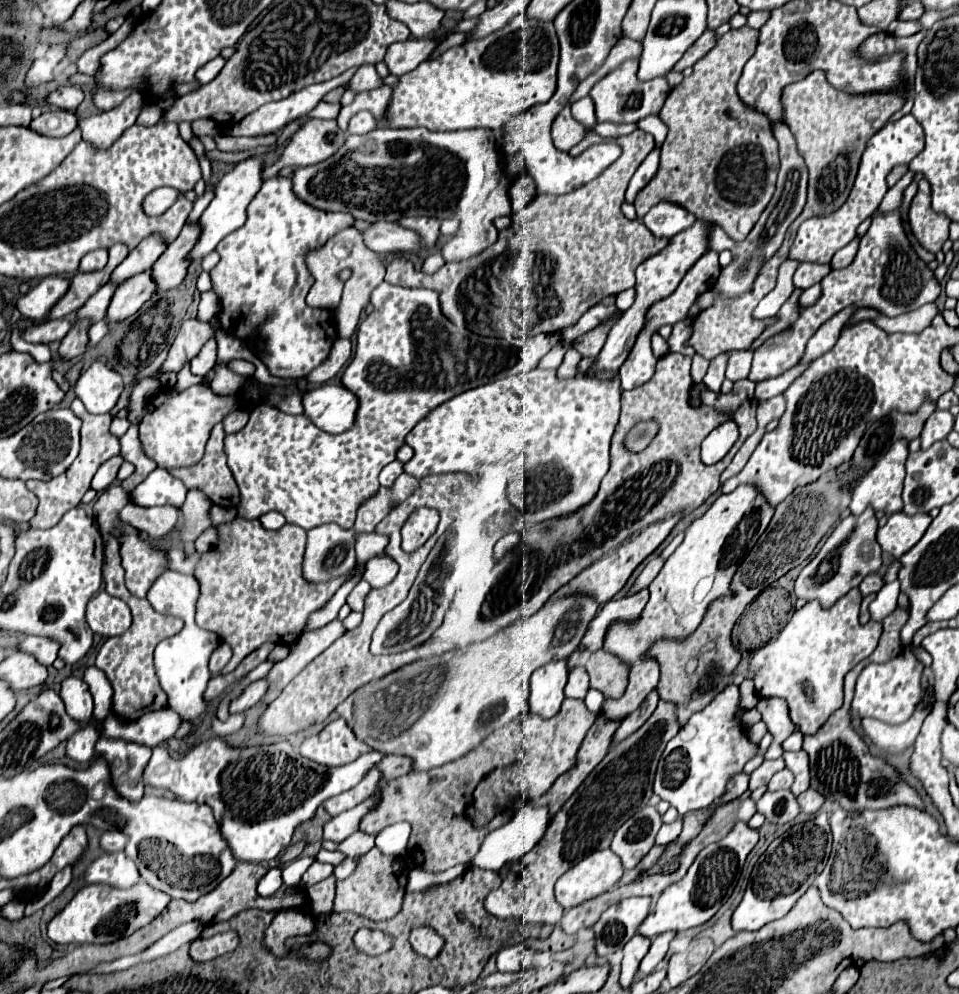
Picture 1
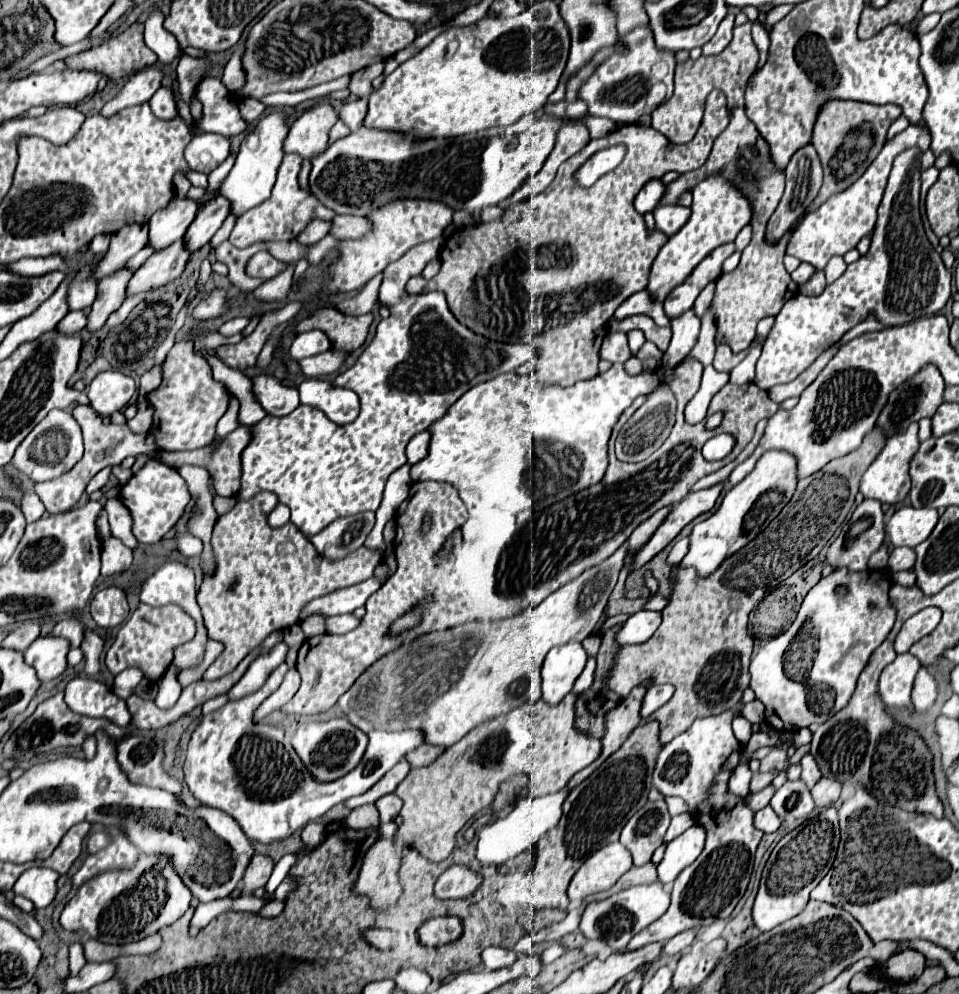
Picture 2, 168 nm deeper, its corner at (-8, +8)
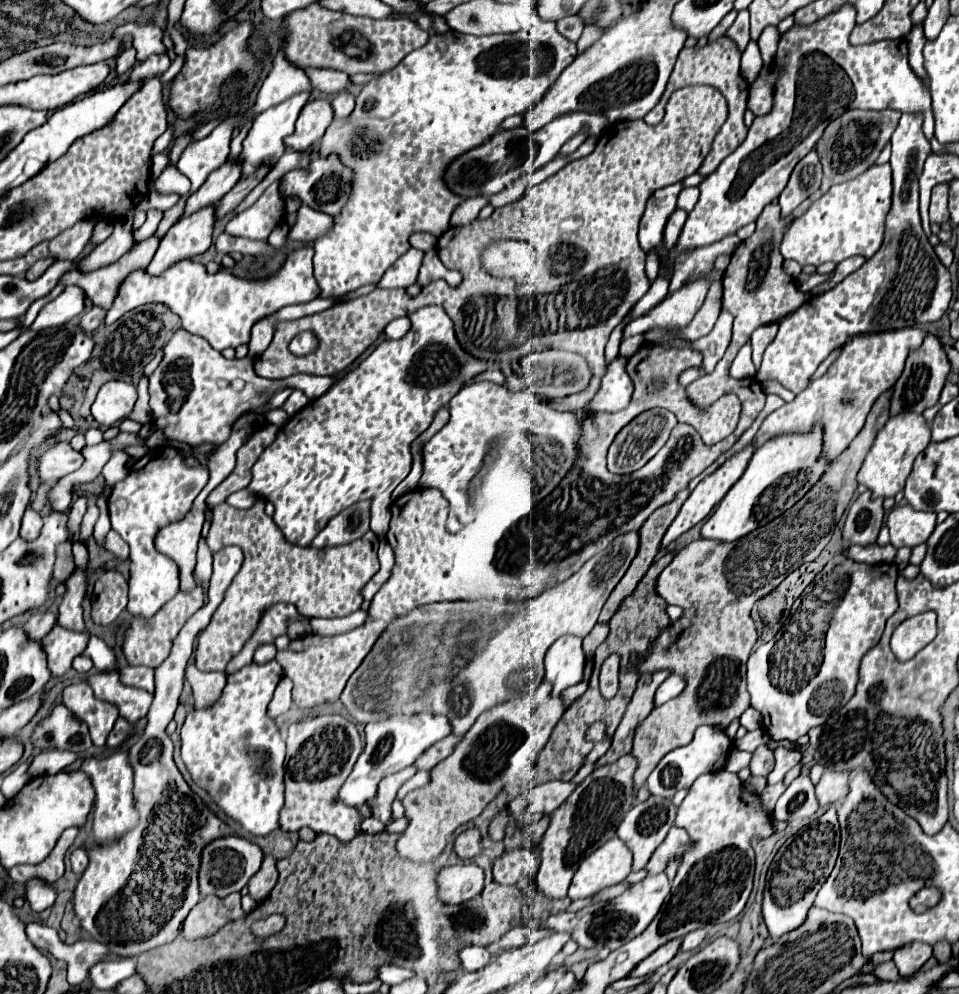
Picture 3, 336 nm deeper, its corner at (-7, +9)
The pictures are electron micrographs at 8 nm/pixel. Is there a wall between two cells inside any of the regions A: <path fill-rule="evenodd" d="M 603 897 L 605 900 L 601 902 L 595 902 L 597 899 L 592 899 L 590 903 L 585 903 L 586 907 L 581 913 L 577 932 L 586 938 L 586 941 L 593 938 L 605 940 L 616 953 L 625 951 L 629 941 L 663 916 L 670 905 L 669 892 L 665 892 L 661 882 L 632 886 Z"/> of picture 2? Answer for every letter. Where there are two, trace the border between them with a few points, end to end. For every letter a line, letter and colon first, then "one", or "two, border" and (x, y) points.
A: one

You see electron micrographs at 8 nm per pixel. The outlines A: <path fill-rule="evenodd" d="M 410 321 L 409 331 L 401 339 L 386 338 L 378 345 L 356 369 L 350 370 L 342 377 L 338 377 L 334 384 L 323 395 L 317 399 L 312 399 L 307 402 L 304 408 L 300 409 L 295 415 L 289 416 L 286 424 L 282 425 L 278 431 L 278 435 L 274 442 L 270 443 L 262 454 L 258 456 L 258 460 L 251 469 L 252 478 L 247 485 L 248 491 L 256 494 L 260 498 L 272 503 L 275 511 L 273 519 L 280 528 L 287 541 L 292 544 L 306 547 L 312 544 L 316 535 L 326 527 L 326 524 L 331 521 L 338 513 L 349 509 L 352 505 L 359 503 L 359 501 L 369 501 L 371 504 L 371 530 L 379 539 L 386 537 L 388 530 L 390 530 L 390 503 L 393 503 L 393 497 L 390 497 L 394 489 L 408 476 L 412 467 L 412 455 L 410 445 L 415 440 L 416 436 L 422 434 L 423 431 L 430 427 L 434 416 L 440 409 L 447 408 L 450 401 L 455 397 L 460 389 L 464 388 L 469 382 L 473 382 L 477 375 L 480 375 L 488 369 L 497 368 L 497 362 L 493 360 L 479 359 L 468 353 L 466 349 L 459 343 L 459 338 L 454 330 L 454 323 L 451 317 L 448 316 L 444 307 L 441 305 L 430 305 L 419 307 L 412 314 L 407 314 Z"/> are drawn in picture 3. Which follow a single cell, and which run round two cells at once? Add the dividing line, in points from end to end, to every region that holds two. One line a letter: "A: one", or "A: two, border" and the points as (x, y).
A: one

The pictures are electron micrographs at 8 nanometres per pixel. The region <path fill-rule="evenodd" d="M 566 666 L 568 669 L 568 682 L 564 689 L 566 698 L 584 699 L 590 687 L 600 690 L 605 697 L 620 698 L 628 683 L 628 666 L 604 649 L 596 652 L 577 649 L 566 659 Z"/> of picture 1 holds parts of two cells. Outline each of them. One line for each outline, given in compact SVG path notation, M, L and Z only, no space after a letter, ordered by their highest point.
M577 649L566 659L566 666L568 671L573 667L581 666L590 678L590 687L600 690L605 697L620 698L628 683L628 666L604 649L596 650L596 652Z
M581 666L568 671L568 682L564 689L566 698L584 699L590 688L590 678Z

